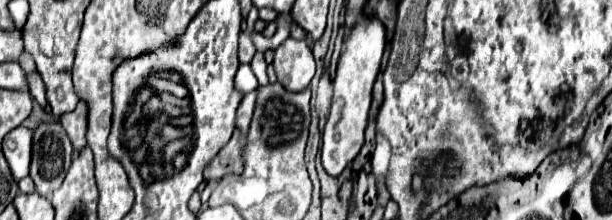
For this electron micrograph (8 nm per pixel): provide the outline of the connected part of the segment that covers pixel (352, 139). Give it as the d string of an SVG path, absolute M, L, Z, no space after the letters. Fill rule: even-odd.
M367 18L367 26L357 24L353 30L349 30L343 42L343 52L333 80L335 94L333 94L331 114L323 130L323 146L321 146L323 168L331 176L341 174L353 162L353 158L359 154L363 146L363 134L367 128L367 116L371 106L371 90L379 74L383 50L385 50L385 30L381 22L375 18Z

